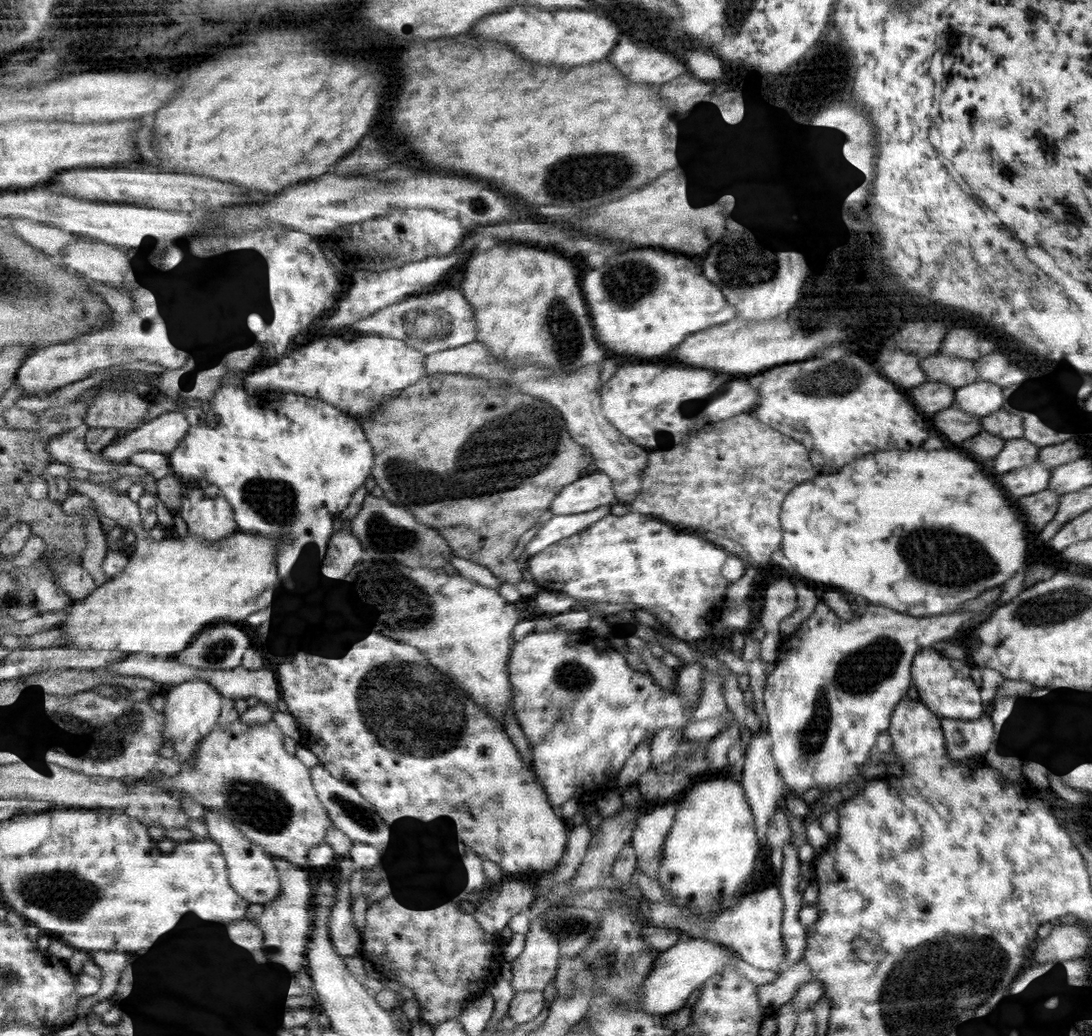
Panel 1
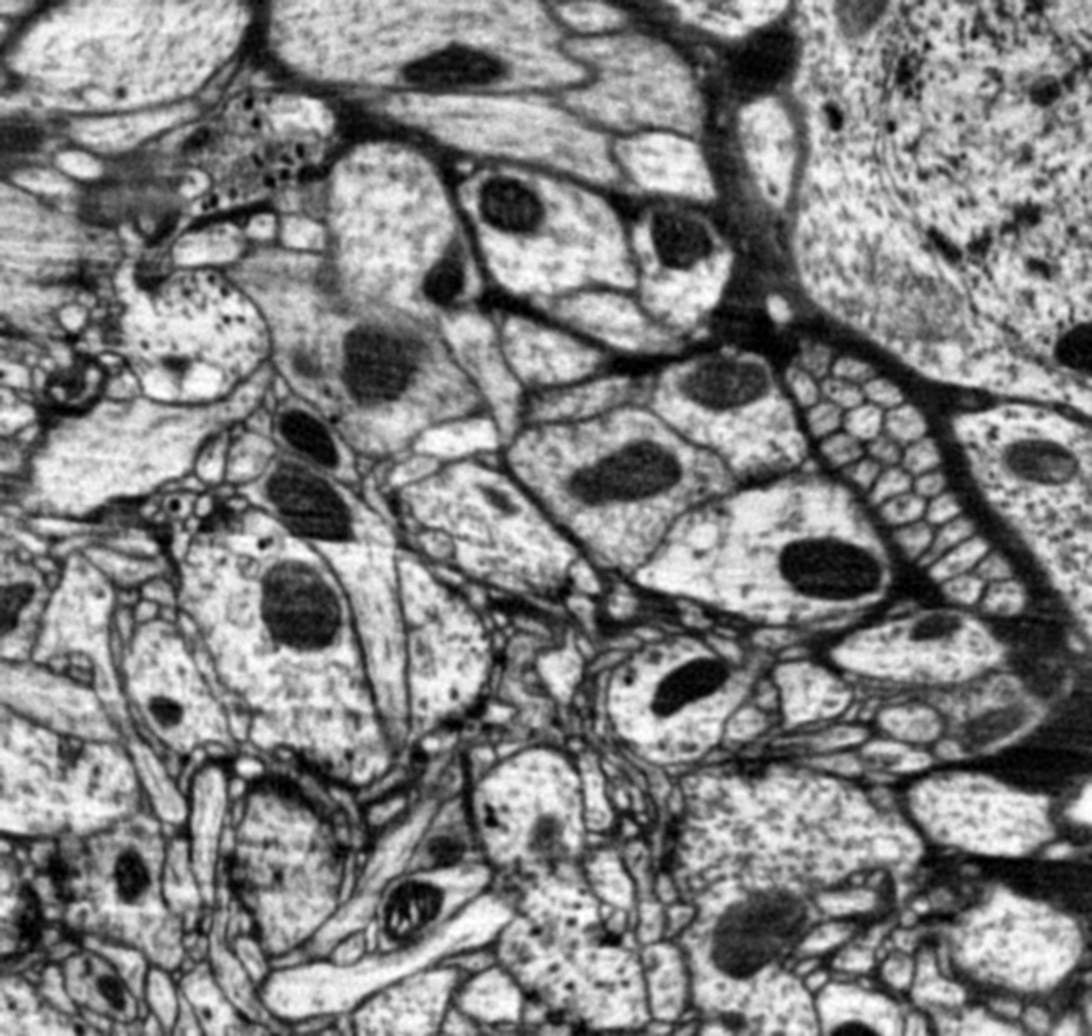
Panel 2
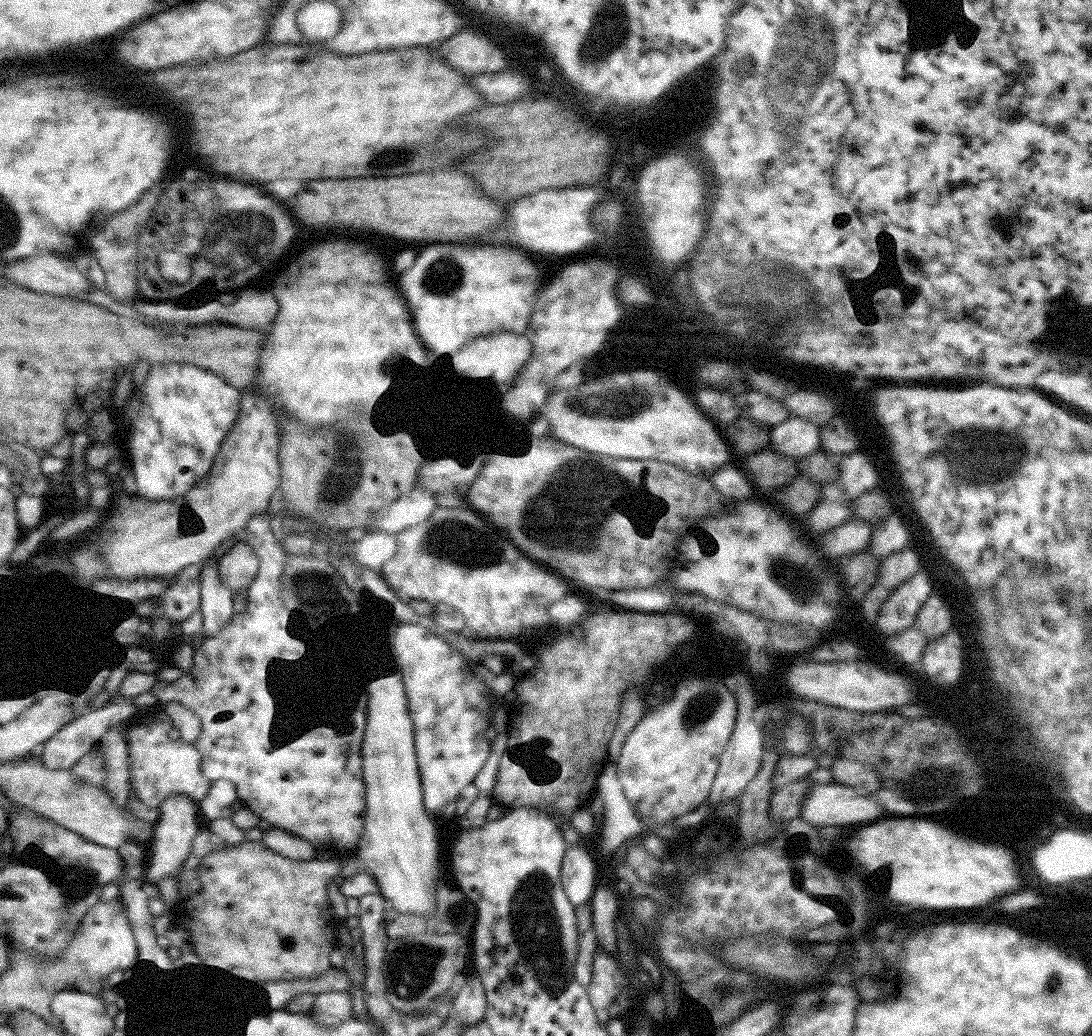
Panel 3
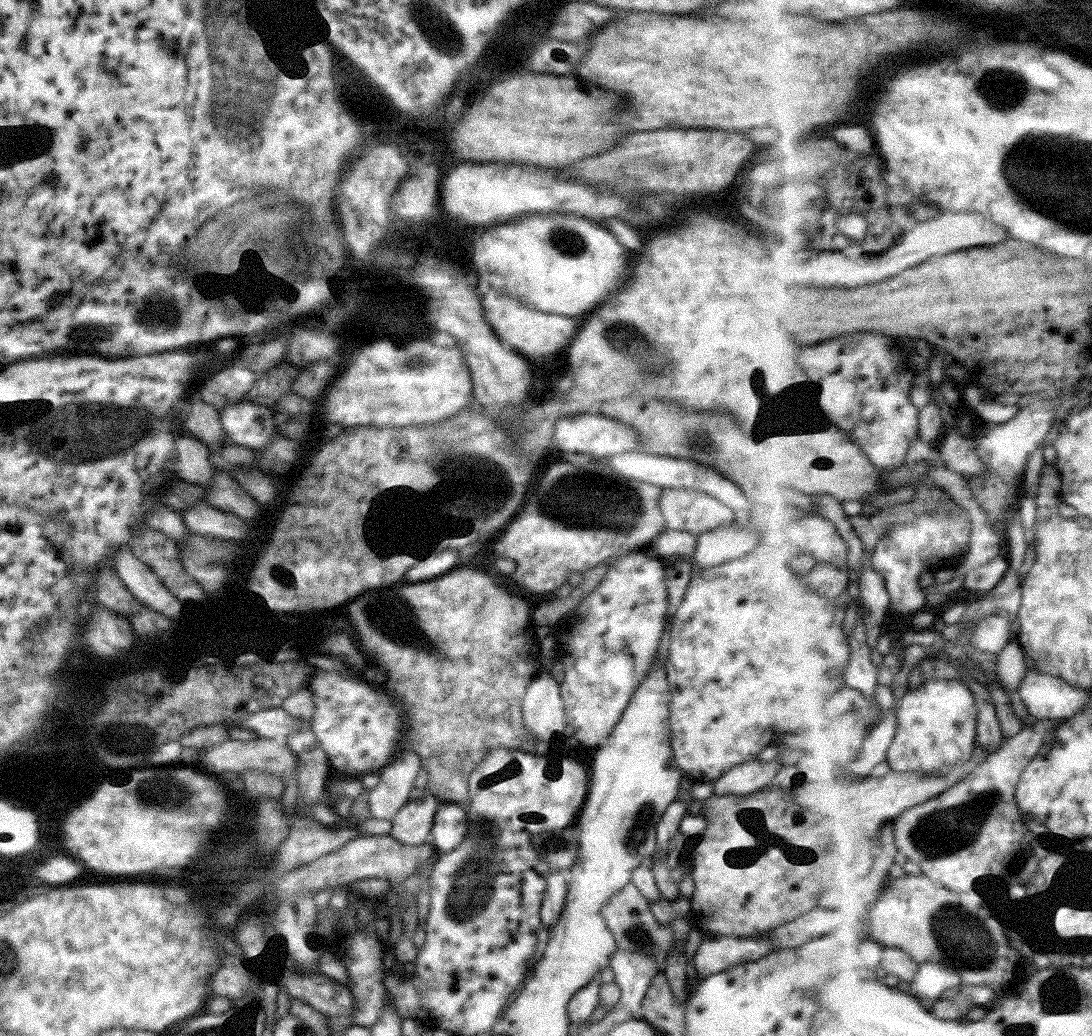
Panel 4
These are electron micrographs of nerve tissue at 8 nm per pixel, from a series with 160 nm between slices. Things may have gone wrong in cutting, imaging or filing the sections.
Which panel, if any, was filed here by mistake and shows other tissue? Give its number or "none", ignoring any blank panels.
none

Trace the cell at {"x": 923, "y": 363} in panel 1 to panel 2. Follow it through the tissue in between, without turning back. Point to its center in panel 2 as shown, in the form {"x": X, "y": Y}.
{"x": 844, "y": 393}

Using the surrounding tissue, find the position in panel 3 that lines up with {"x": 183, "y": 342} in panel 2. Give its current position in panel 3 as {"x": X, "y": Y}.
{"x": 171, "y": 430}

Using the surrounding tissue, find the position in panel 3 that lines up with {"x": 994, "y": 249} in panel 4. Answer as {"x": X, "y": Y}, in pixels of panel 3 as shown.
{"x": 42, "y": 301}

